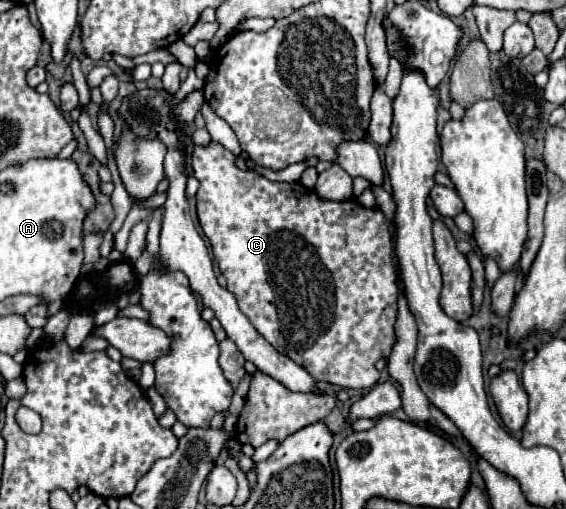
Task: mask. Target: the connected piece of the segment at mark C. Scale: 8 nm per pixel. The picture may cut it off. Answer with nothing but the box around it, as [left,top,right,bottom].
[191,141,397,389]

